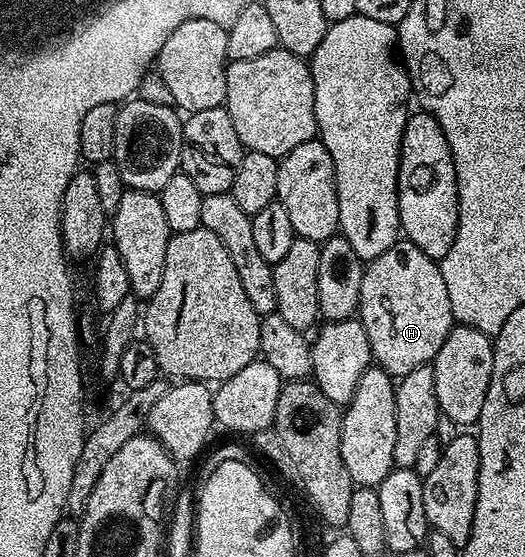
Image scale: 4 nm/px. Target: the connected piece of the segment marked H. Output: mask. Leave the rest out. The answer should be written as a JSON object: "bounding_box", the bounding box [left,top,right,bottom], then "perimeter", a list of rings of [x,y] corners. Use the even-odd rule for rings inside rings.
{"bounding_box":[357,241,456,377],"perimeter":[[[406,241],[394,243],[381,253],[381,257],[364,266],[357,318],[365,325],[365,333],[369,333],[372,360],[392,377],[402,377],[405,373],[413,373],[413,369],[428,366],[437,349],[445,345],[445,337],[449,337],[452,327],[456,326],[449,305],[449,289],[445,289],[445,277],[441,277],[438,262],[425,257],[417,245]]]}

